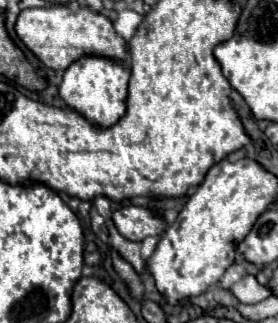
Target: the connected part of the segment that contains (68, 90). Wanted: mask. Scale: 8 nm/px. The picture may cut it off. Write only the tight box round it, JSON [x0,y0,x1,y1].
[60,54,130,126]

